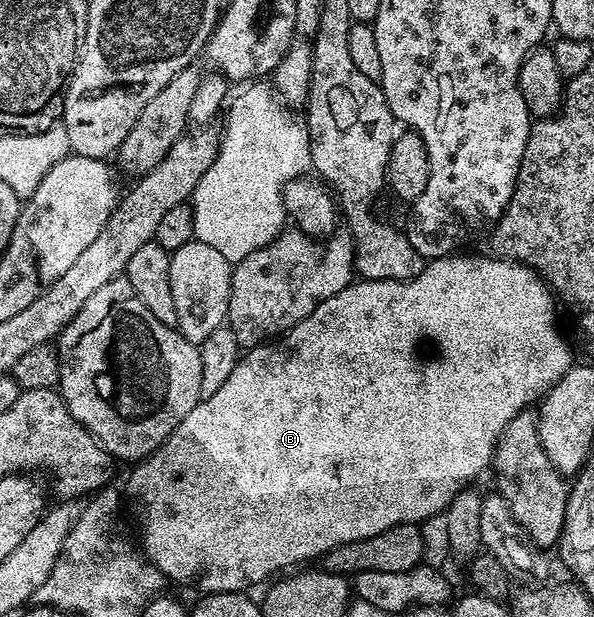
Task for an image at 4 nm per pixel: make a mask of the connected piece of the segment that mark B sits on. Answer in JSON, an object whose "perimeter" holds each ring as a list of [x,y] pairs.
{"perimeter":[[[463,254],[431,259],[424,269],[420,271],[419,276],[408,278],[405,282],[399,282],[398,280],[356,280],[353,281],[352,285],[342,288],[342,292],[330,296],[330,300],[322,300],[322,304],[318,304],[318,308],[314,308],[314,312],[310,312],[310,316],[306,316],[306,320],[302,320],[287,334],[277,337],[275,340],[269,340],[262,346],[251,347],[241,357],[240,363],[234,368],[234,372],[230,372],[230,380],[226,380],[226,384],[222,384],[222,388],[218,388],[218,392],[214,392],[214,396],[209,398],[201,397],[199,404],[194,408],[190,408],[190,412],[186,412],[182,424],[178,424],[178,428],[174,428],[174,432],[166,439],[164,444],[159,446],[149,458],[135,463],[133,470],[136,471],[128,478],[128,490],[132,494],[136,494],[136,514],[140,517],[141,539],[139,538],[139,541],[142,543],[142,553],[151,565],[157,566],[163,572],[165,579],[169,583],[177,582],[180,586],[193,586],[194,589],[200,590],[196,592],[201,595],[239,594],[247,591],[249,589],[247,586],[256,586],[259,582],[264,581],[264,583],[267,583],[277,572],[284,572],[289,568],[311,563],[308,562],[311,558],[316,558],[316,560],[323,559],[324,555],[329,554],[335,546],[350,544],[354,540],[366,540],[370,536],[378,536],[378,532],[386,532],[398,524],[406,524],[407,522],[424,524],[427,518],[432,518],[435,514],[436,517],[443,515],[449,504],[454,500],[454,496],[458,496],[458,492],[465,489],[469,484],[475,483],[472,481],[487,466],[489,469],[493,465],[496,442],[502,436],[506,424],[510,424],[510,420],[514,420],[514,416],[518,416],[524,410],[529,409],[533,405],[532,401],[535,398],[535,402],[543,399],[551,387],[562,380],[563,374],[571,369],[574,365],[574,359],[572,359],[572,350],[568,347],[568,342],[564,339],[564,334],[560,331],[559,324],[556,323],[557,299],[535,270],[531,270],[529,266],[521,266],[519,262],[510,262],[508,259],[499,256],[471,258],[470,255]]]}

